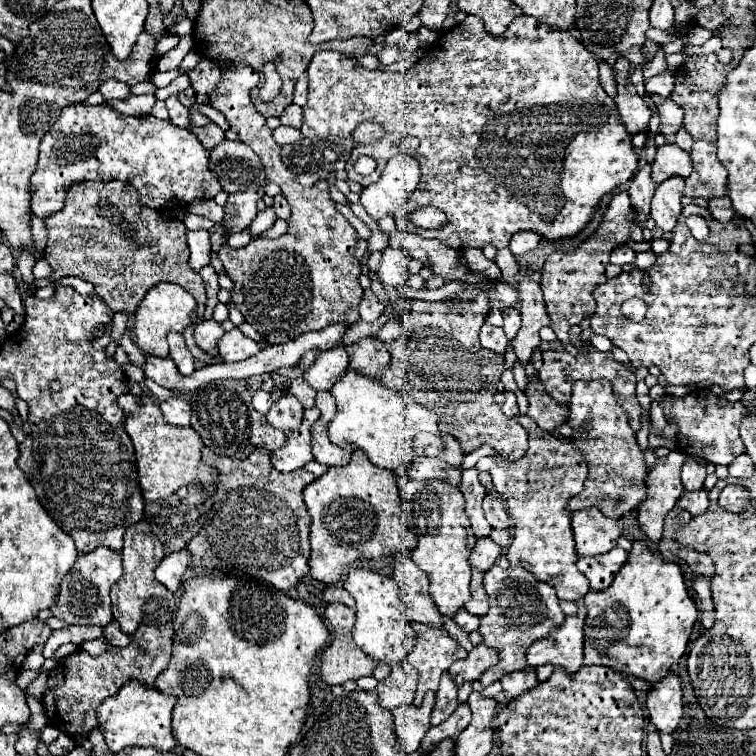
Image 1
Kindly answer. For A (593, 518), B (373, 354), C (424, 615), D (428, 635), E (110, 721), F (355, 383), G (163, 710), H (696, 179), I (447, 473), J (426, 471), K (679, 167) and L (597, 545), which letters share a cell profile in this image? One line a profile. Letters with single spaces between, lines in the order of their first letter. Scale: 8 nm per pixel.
A L
B
C
D
E G
F
H
I J
K

